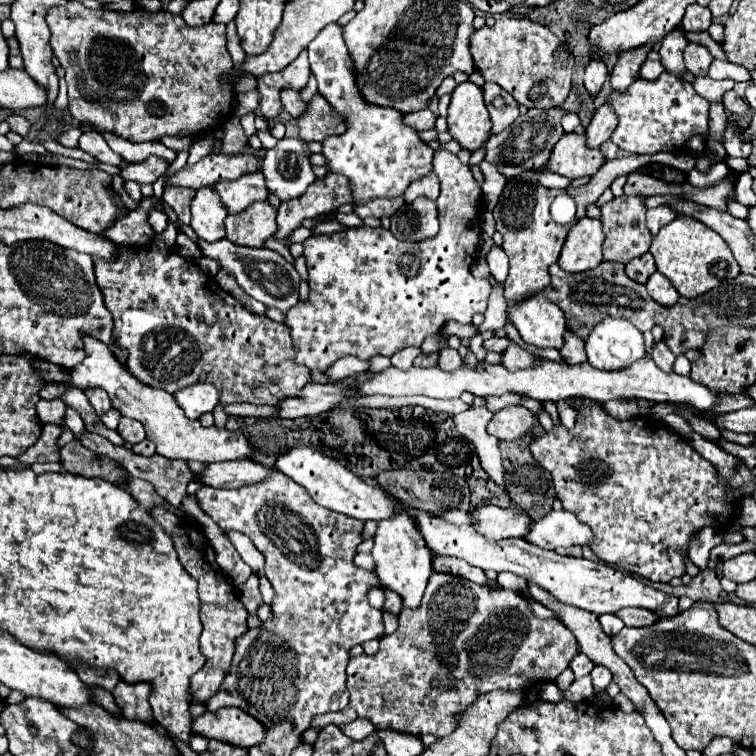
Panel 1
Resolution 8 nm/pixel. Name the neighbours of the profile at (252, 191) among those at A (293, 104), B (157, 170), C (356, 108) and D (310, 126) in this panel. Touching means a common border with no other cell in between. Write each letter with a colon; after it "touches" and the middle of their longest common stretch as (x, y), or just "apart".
A: apart
B: apart
C: apart
D: apart

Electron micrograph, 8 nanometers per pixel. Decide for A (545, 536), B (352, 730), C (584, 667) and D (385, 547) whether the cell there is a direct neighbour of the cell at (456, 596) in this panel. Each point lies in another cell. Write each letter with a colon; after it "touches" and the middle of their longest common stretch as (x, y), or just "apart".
A: apart
B: touches (367, 719)
C: touches (572, 658)
D: touches (422, 596)

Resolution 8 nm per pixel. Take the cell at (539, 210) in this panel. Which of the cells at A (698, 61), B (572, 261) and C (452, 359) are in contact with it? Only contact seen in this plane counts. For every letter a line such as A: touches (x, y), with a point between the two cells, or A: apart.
A: apart
B: touches (564, 242)
C: apart

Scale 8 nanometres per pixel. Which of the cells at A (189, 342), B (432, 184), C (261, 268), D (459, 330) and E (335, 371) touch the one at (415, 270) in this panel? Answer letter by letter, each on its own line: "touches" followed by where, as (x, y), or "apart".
A: touches (296, 349)
B: touches (439, 184)
C: touches (292, 307)
D: touches (456, 321)
E: touches (342, 357)

